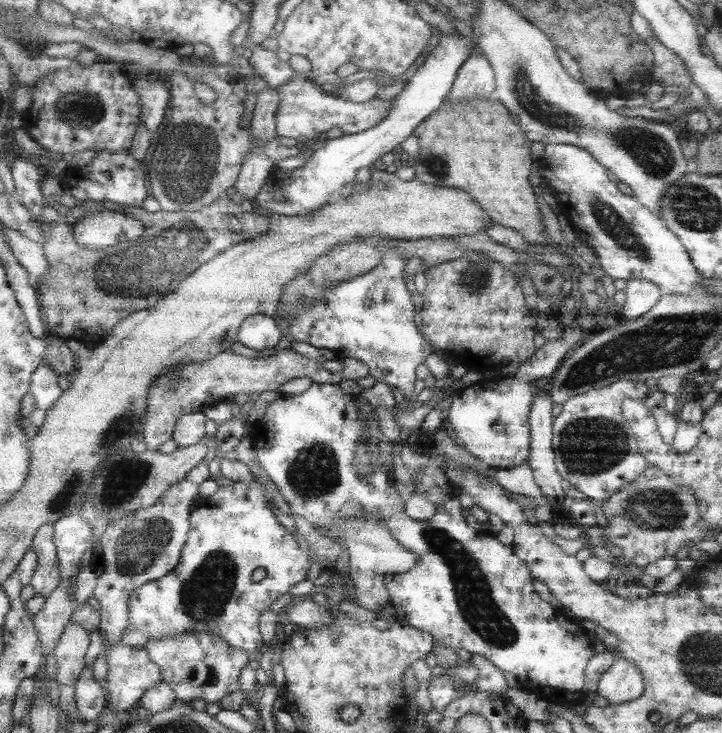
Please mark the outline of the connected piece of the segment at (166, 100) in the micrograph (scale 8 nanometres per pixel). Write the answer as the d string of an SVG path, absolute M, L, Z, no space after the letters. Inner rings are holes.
M136 79L135 84L143 106L142 120L150 130L156 131L166 120L171 103L171 87L161 81L150 82L144 79Z

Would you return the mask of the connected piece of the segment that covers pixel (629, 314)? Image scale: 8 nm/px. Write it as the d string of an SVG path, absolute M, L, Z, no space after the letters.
M642 278L628 281L623 291L626 294L626 301L615 312L620 321L626 322L646 314L662 295L662 291L656 284Z

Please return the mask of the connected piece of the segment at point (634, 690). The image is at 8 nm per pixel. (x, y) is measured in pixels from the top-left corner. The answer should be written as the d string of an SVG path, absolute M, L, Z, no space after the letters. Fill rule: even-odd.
M616 657L599 682L597 692L608 700L609 706L630 703L645 690L642 673L626 658Z

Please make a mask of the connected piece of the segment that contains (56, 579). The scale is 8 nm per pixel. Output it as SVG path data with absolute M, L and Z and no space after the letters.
M55 524L39 528L33 547L39 556L39 567L33 575L31 585L36 592L48 599L63 582Z

